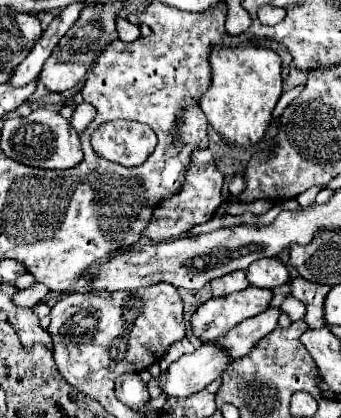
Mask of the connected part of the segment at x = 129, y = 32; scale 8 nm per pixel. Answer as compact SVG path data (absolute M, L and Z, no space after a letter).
M123 17L117 19L117 31L119 31L119 39L121 39L121 41L131 43L131 41L139 39L139 27L133 25L133 23L129 23L129 21L123 19Z

